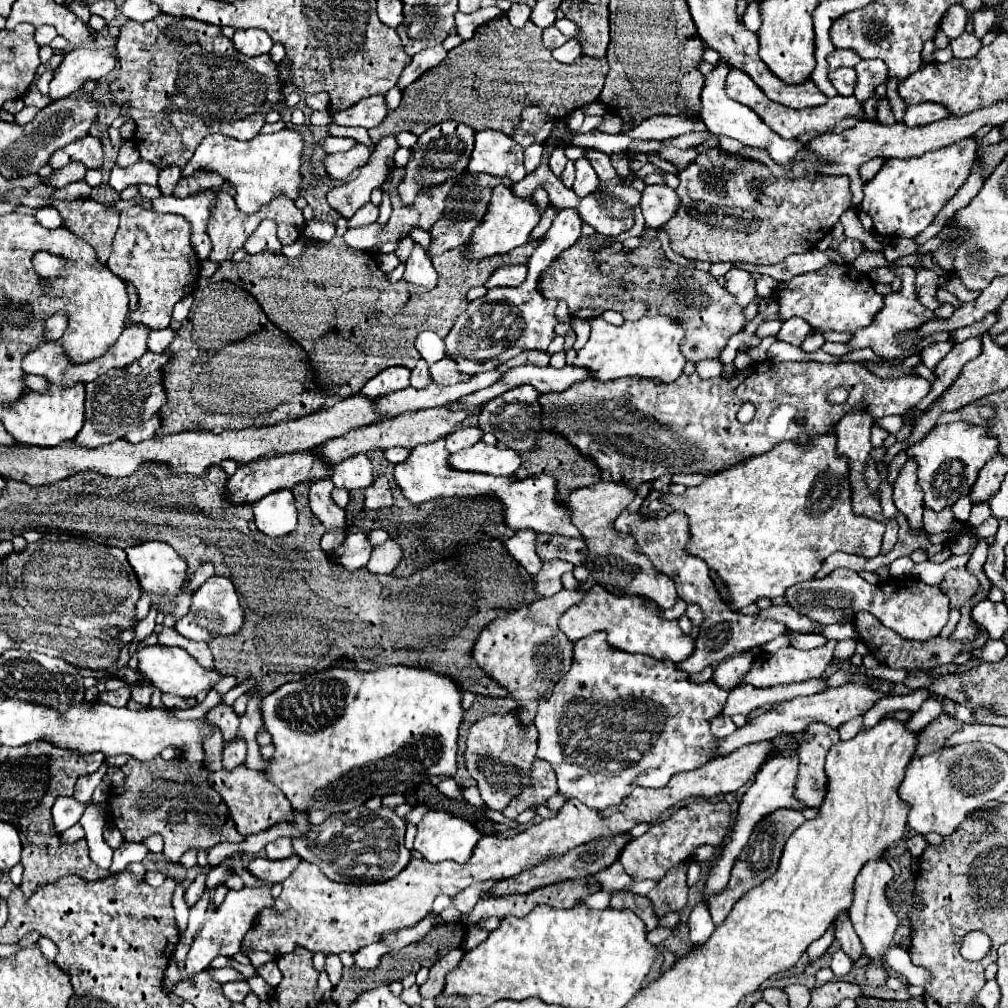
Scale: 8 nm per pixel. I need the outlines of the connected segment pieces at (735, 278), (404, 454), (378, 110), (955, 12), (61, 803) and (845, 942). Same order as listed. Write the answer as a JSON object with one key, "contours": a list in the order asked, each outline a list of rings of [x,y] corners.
{"contours":[[[[734,265],[728,273],[726,273],[726,285],[724,285],[738,301],[738,305],[746,307],[754,297],[756,297],[756,279],[752,277],[750,271],[740,269],[738,265]]],[[[394,447],[394,449],[386,449],[386,451],[384,451],[384,457],[386,457],[390,463],[398,465],[398,463],[404,463],[404,461],[410,457],[410,449],[406,449],[406,447]]],[[[372,95],[358,101],[346,111],[332,111],[332,121],[336,125],[358,125],[364,129],[376,127],[386,117],[386,103],[382,95]]],[[[954,5],[942,19],[942,29],[946,31],[948,39],[954,39],[958,35],[964,33],[964,27],[966,27],[966,21],[968,21],[968,13],[962,5]]],[[[58,797],[52,807],[52,821],[56,831],[66,831],[68,827],[76,825],[86,809],[86,803],[76,801],[74,797]]],[[[840,911],[838,917],[834,919],[834,937],[840,941],[842,949],[850,955],[852,961],[860,959],[862,955],[862,947],[860,947],[860,939],[850,923],[850,915],[848,911]]]]}

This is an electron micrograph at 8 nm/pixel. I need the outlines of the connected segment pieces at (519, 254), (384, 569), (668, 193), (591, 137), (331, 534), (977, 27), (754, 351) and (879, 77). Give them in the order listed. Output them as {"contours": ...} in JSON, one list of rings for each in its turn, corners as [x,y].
{"contours":[[[[544,237],[536,239],[536,241],[528,241],[526,245],[522,245],[522,247],[514,249],[514,251],[512,251],[512,253],[514,253],[514,263],[528,263],[530,255],[536,251],[536,247],[540,245],[540,241],[542,241],[542,239],[544,239]]],[[[388,539],[386,543],[374,549],[368,569],[376,574],[392,573],[400,563],[400,559],[402,559],[402,547],[394,539]]],[[[648,185],[642,191],[640,207],[646,219],[646,227],[660,229],[678,209],[678,195],[668,185]]],[[[594,129],[594,131],[588,131],[588,133],[576,133],[574,139],[570,139],[570,143],[566,147],[590,147],[590,149],[602,151],[606,155],[612,155],[612,153],[626,151],[628,145],[630,145],[628,133],[610,135],[610,133]]],[[[344,529],[342,531],[328,531],[328,533],[324,533],[322,535],[322,549],[326,553],[332,553],[334,549],[338,549],[342,545],[344,537],[346,537],[346,531]]],[[[978,9],[972,13],[972,23],[974,23],[974,33],[982,37],[992,25],[994,25],[994,11],[992,9]]],[[[773,336],[766,337],[761,340],[760,344],[756,347],[749,349],[748,354],[754,363],[760,363],[767,359],[767,349],[776,341]]],[[[862,59],[854,69],[858,73],[854,97],[860,99],[860,101],[866,101],[870,97],[870,93],[882,81],[886,81],[886,73],[888,73],[888,69],[884,67],[884,63],[880,59]]]]}

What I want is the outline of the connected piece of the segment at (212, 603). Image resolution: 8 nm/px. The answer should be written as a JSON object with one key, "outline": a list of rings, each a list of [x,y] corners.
{"outline":[[[214,575],[192,595],[190,611],[186,613],[186,617],[178,619],[178,623],[174,627],[180,635],[184,635],[192,641],[210,641],[212,637],[230,635],[230,633],[238,631],[242,625],[242,619],[244,619],[242,607],[238,603],[238,595],[236,595],[232,581],[228,577]]]}

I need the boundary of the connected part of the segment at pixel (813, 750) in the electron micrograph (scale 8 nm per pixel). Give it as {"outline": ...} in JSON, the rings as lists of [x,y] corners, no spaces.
{"outline":[[[810,723],[804,731],[804,739],[800,743],[800,773],[796,783],[796,799],[802,799],[806,807],[816,809],[824,799],[826,775],[824,775],[824,757],[826,751],[840,741],[840,733],[834,727],[826,727],[822,723]]]}

